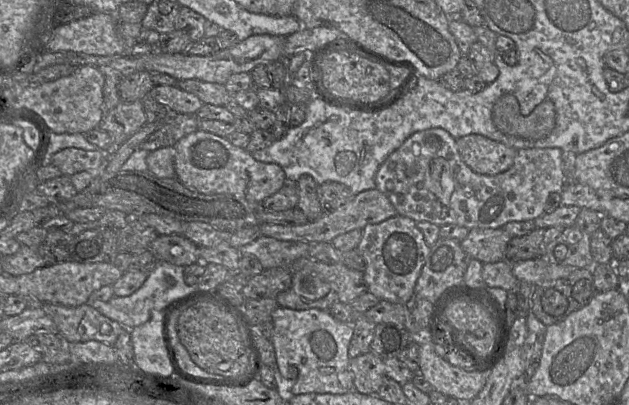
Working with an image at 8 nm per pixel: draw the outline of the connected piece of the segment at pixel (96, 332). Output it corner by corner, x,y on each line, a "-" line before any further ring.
41,304
53,319
56,332
67,342
99,341
113,346
123,326
104,316
91,304
66,307
57,304

